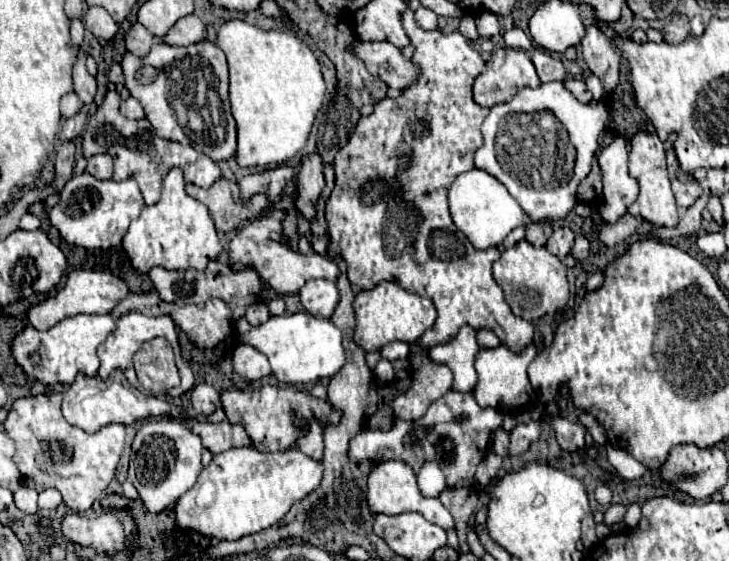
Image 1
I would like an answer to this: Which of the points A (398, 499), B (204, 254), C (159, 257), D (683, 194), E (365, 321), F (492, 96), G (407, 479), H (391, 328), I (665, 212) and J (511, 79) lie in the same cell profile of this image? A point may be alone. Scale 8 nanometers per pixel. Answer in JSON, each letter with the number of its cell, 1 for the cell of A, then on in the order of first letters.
{"A":1,"B":2,"C":2,"D":3,"E":4,"F":5,"G":1,"H":4,"I":6,"J":5}

